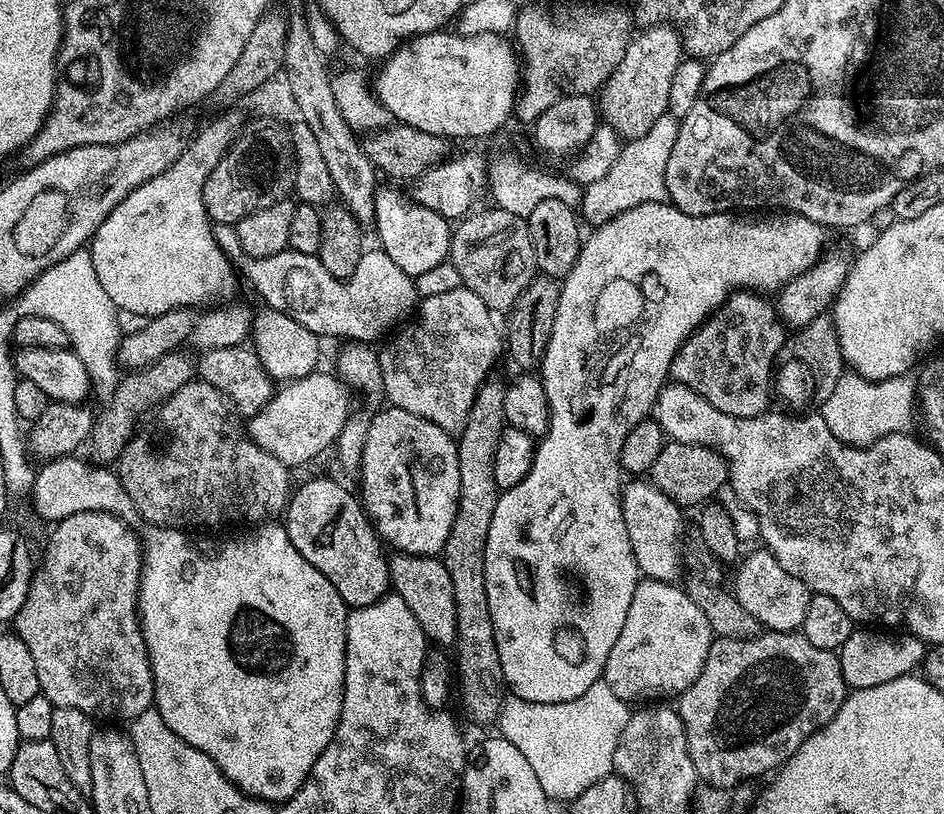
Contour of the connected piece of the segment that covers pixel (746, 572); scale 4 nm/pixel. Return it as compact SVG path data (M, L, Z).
M759 551L750 553L748 557L745 555L739 561L741 564L736 572L735 598L747 613L758 620L761 629L770 632L794 632L803 629L806 606L810 606L813 593L809 592L805 584L798 582L794 574L786 574L772 552Z

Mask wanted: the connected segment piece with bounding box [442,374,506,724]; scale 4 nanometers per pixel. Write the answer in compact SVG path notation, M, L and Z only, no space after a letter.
M496 374L489 375L484 380L474 404L464 423L464 429L456 440L458 454L458 482L460 483L460 497L458 510L454 518L454 526L450 526L450 534L446 538L446 546L442 559L446 570L450 570L450 582L454 582L454 606L456 607L456 668L460 674L458 690L462 692L460 698L468 716L476 724L488 724L500 715L500 707L506 699L506 685L502 674L502 662L498 662L498 646L494 642L494 626L490 622L490 602L486 602L486 538L490 534L490 518L494 514L494 506L498 502L501 489L494 482L494 450L498 450L498 438L506 427L504 418L505 381L500 381Z

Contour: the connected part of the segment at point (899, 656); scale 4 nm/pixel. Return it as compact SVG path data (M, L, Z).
M868 626L857 627L838 649L842 678L849 689L863 690L894 682L894 678L911 676L925 663L926 645L906 630L873 630Z

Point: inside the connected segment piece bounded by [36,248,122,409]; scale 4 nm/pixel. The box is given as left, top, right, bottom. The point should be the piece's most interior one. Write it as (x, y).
(94, 333)

